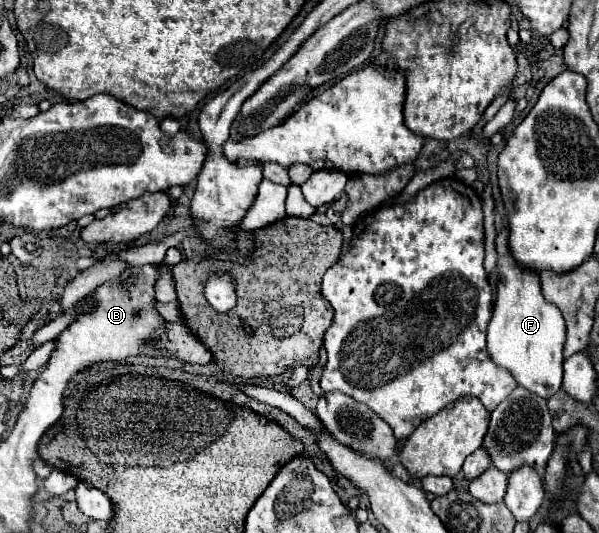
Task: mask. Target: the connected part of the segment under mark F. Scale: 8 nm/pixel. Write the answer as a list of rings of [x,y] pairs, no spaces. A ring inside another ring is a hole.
[[[508,229],[496,237],[498,269],[502,279],[498,283],[498,295],[494,301],[492,321],[488,325],[488,353],[494,365],[510,371],[516,383],[530,393],[550,399],[562,385],[562,363],[566,325],[558,307],[546,303],[540,291],[538,275],[520,269],[508,253]]]

